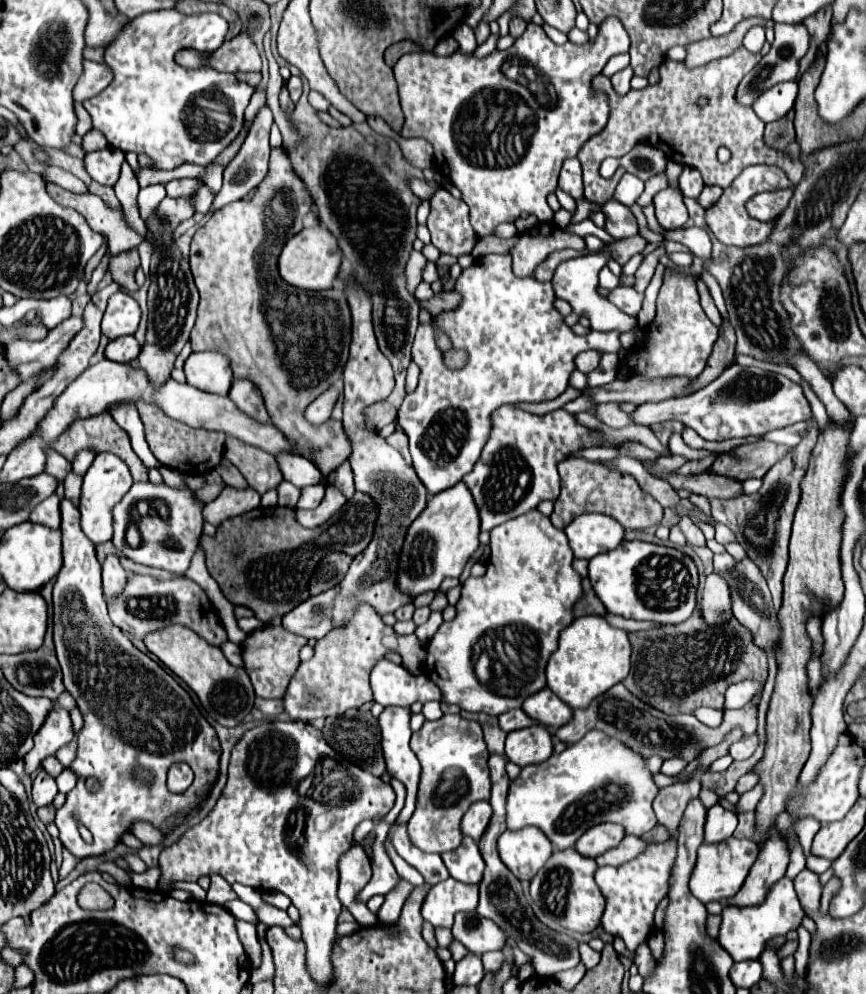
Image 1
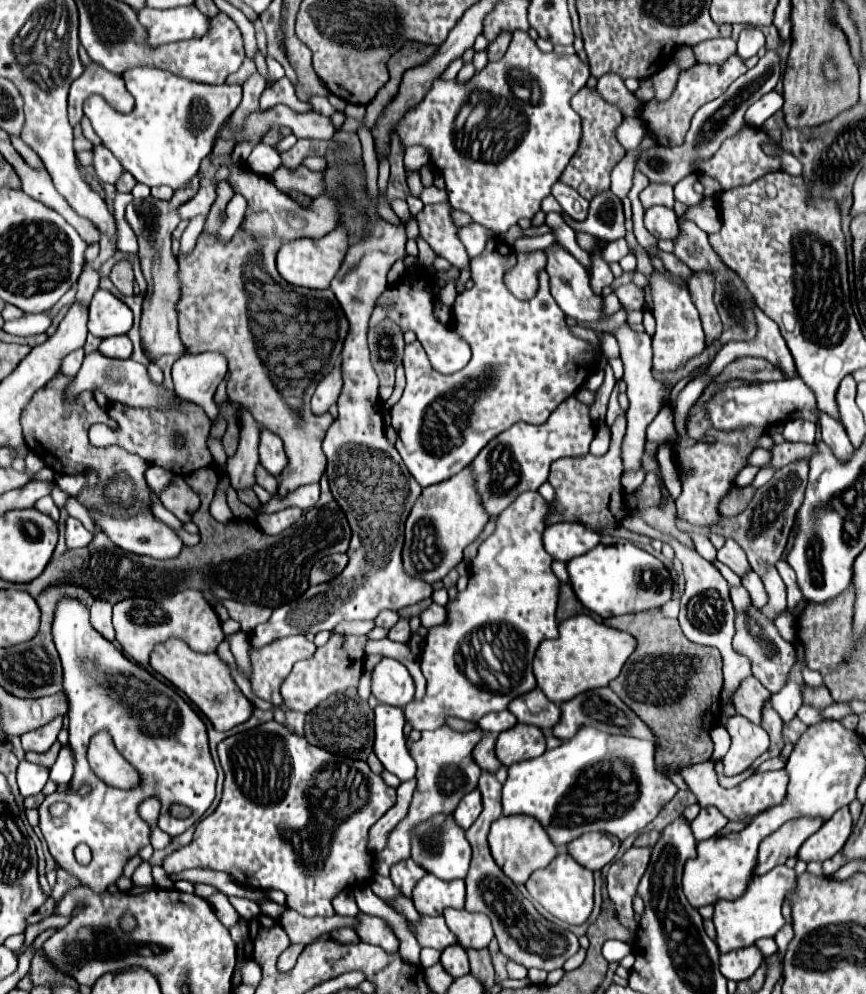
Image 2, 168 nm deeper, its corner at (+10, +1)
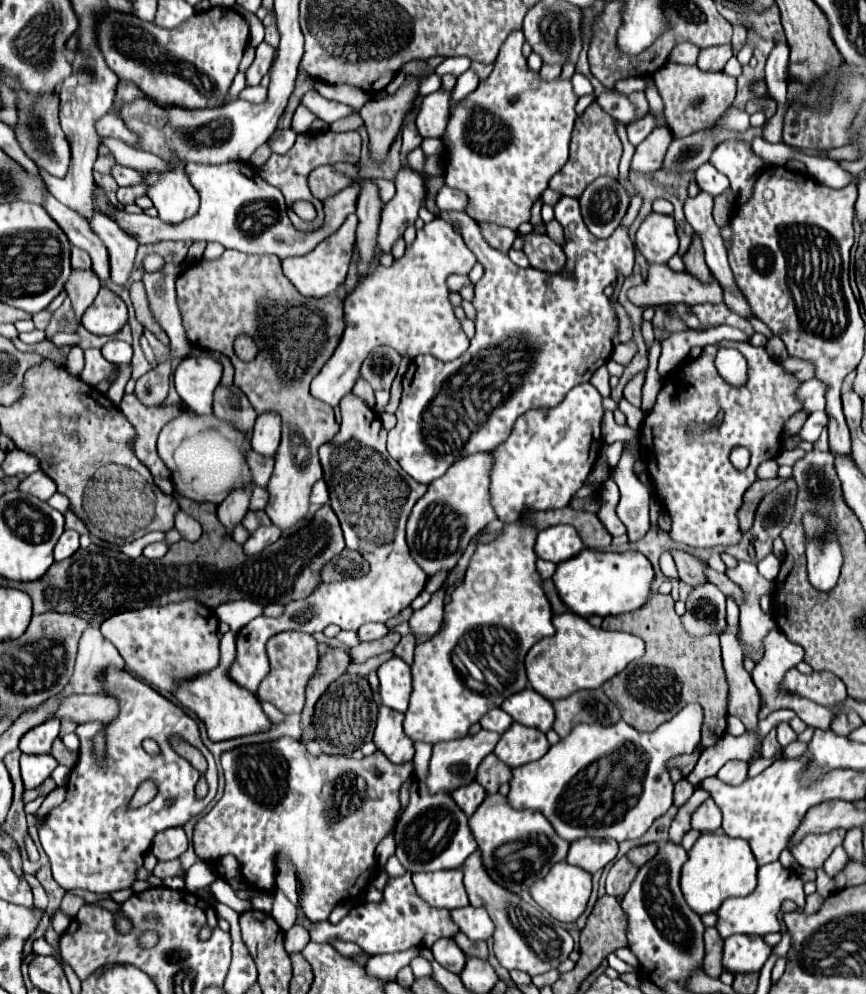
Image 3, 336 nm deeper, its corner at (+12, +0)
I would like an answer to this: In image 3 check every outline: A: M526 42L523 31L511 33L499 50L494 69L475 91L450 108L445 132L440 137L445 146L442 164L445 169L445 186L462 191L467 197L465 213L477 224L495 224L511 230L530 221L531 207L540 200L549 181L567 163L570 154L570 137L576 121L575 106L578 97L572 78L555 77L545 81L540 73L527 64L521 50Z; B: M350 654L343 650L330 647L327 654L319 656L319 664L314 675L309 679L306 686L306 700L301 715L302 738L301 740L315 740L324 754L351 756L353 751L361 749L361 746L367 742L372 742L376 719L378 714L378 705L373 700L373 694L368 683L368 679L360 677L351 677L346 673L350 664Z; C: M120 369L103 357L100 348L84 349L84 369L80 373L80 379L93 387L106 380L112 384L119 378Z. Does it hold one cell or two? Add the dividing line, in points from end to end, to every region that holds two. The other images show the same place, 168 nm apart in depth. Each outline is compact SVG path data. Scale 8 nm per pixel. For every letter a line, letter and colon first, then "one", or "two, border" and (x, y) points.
A: one
B: two, border (345, 673), (333, 680), (314, 703), (311, 718), (314, 739)
C: one

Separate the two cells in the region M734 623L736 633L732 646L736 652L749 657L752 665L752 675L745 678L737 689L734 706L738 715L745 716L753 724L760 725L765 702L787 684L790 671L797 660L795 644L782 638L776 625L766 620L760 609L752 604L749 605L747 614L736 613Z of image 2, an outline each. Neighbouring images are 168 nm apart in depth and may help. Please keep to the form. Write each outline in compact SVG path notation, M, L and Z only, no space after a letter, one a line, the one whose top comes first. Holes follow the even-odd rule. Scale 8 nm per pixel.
M752 604L749 605L747 614L736 613L734 623L736 628L732 641L734 650L751 659L752 676L758 678L771 695L779 692L786 686L790 671L797 660L795 644L782 638L776 625L766 620L760 609Z
M750 675L737 689L734 706L740 716L745 716L753 724L760 725L765 702L771 699L771 693L763 687L758 678Z

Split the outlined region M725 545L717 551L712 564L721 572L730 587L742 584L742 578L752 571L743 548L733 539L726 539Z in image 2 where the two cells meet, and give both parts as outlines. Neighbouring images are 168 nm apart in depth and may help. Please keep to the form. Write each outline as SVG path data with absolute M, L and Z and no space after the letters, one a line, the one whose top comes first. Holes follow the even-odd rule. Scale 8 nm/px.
M726 539L725 545L717 551L716 559L728 566L742 579L752 571L743 548L733 539Z
M715 558L715 562L712 562L712 564L721 572L721 575L727 580L727 584L729 584L730 587L736 587L742 584L742 579L740 576L737 576L731 568L728 566L725 566L724 564L721 564L719 560Z

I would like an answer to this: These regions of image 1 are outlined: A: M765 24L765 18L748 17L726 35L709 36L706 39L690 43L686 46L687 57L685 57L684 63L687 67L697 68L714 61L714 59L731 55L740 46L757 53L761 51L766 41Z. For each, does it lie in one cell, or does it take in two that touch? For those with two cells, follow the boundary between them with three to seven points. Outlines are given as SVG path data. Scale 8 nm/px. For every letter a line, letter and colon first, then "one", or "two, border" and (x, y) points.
A: two, border (763, 26), (758, 23), (755, 24), (743, 36), (742, 45)

